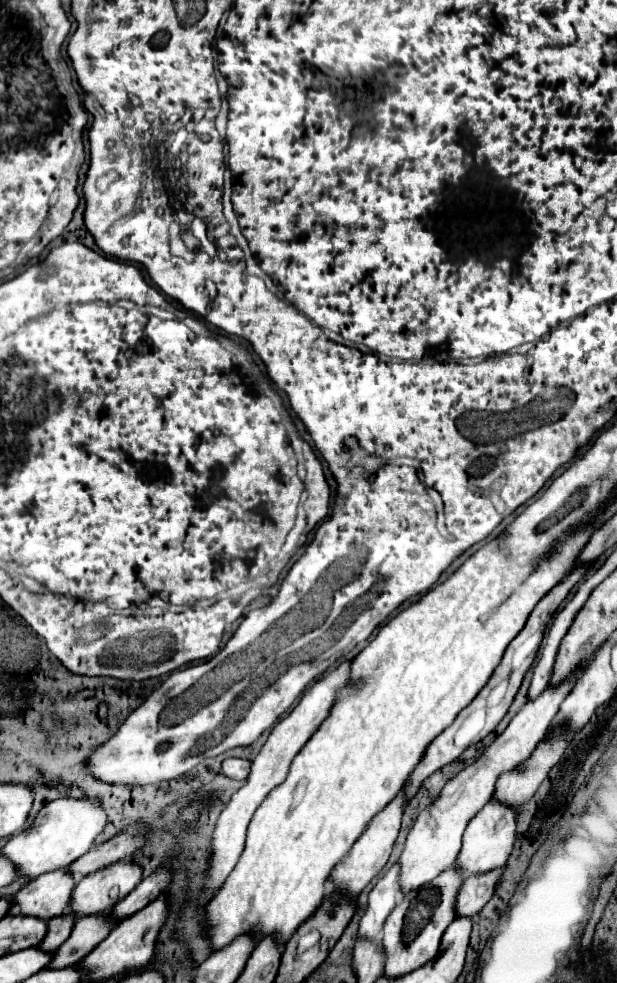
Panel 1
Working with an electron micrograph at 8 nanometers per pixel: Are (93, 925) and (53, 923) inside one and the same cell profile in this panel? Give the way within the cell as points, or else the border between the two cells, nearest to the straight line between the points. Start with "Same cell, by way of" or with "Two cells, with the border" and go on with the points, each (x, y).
Two cells, with the border (53, 953), (70, 937), (75, 917)

